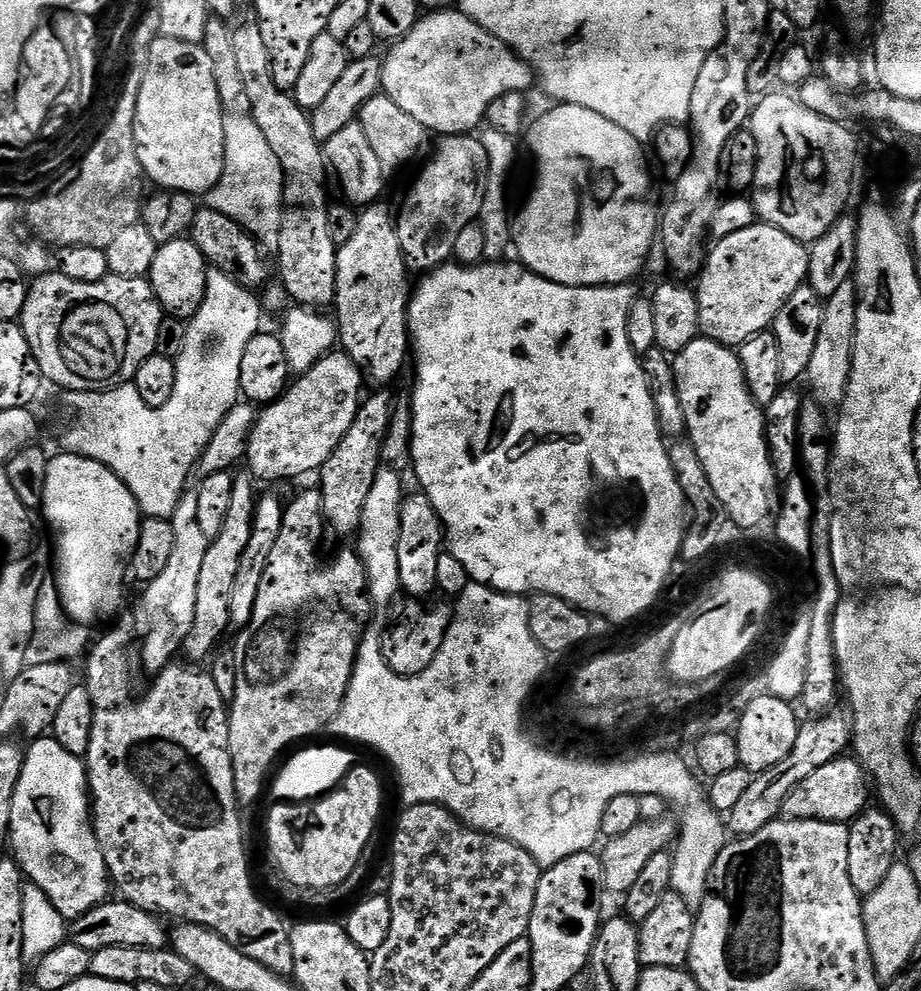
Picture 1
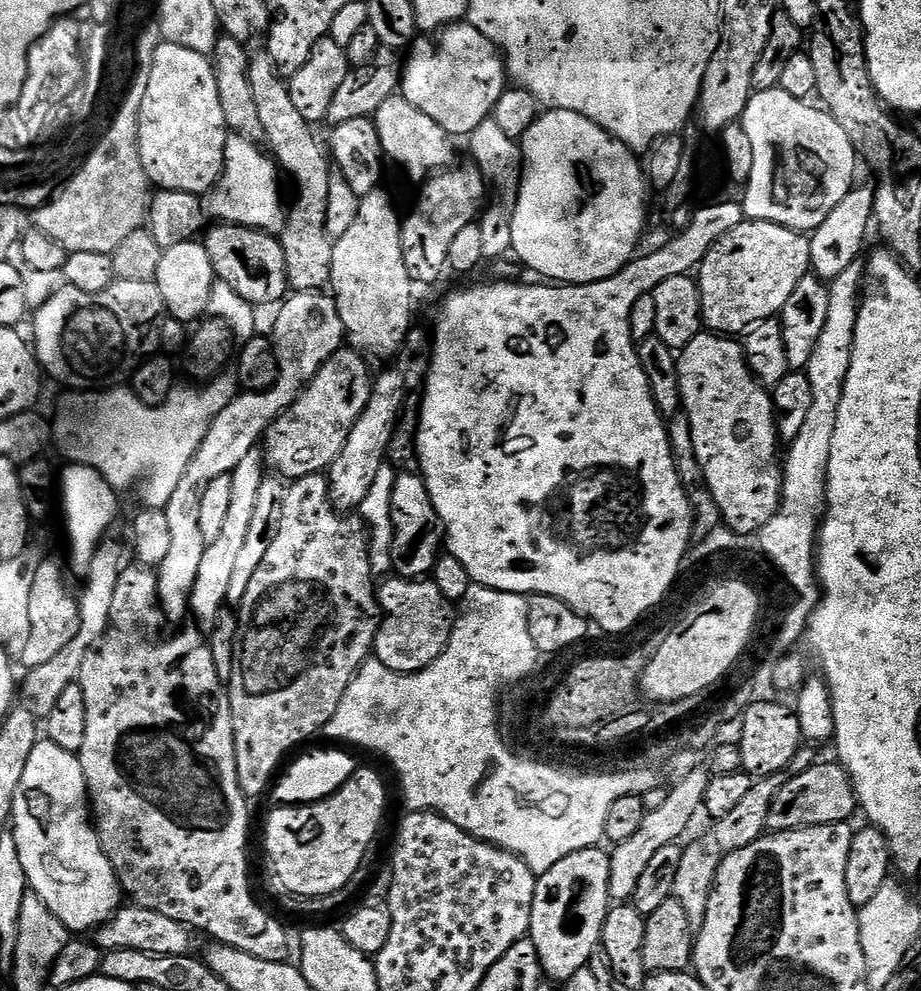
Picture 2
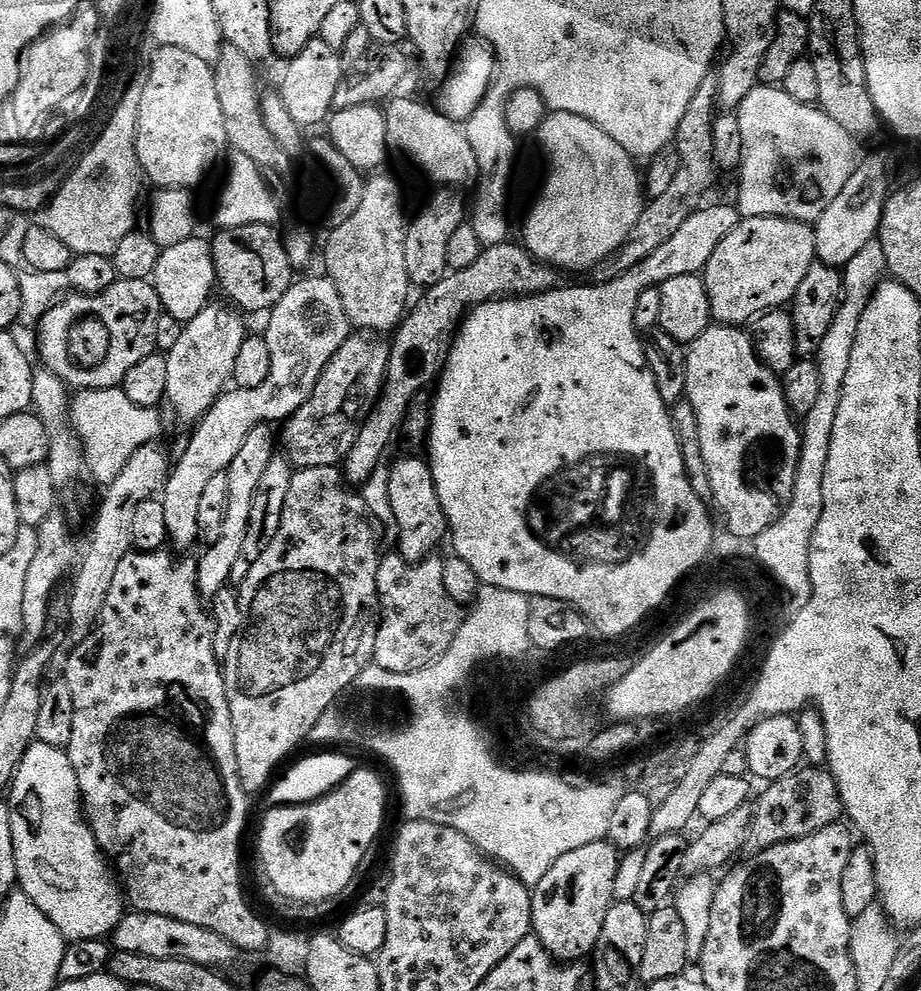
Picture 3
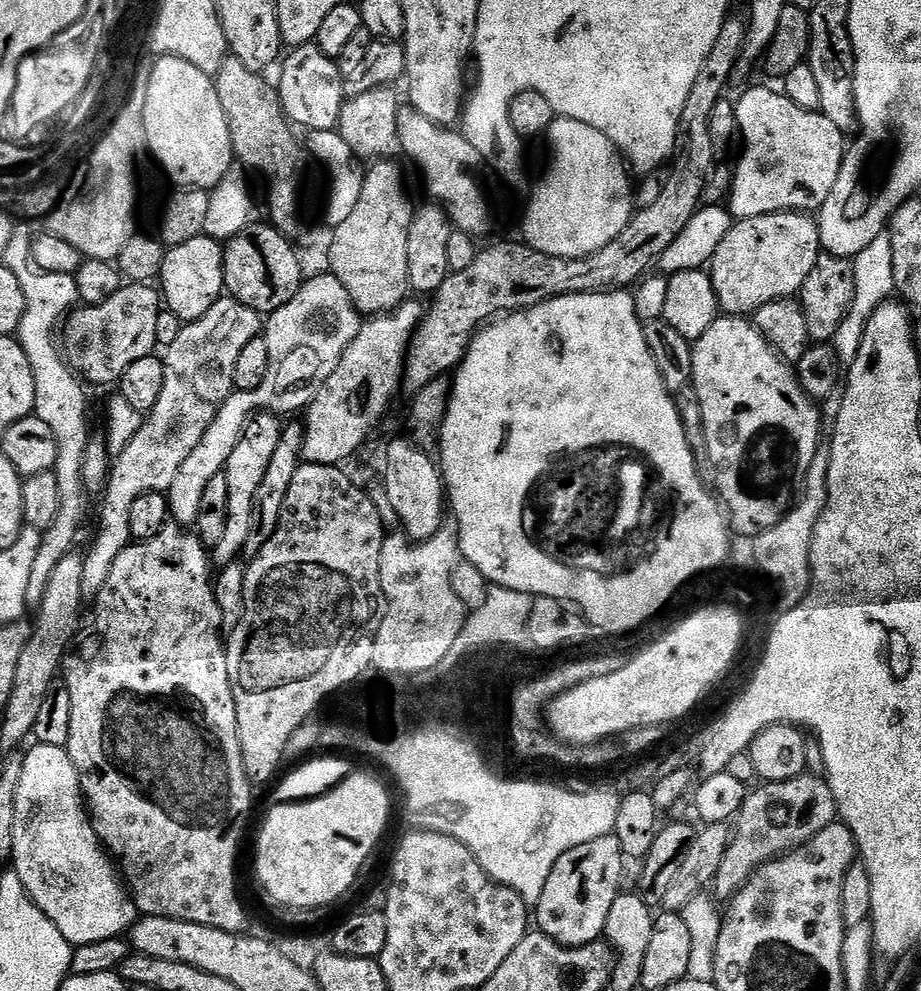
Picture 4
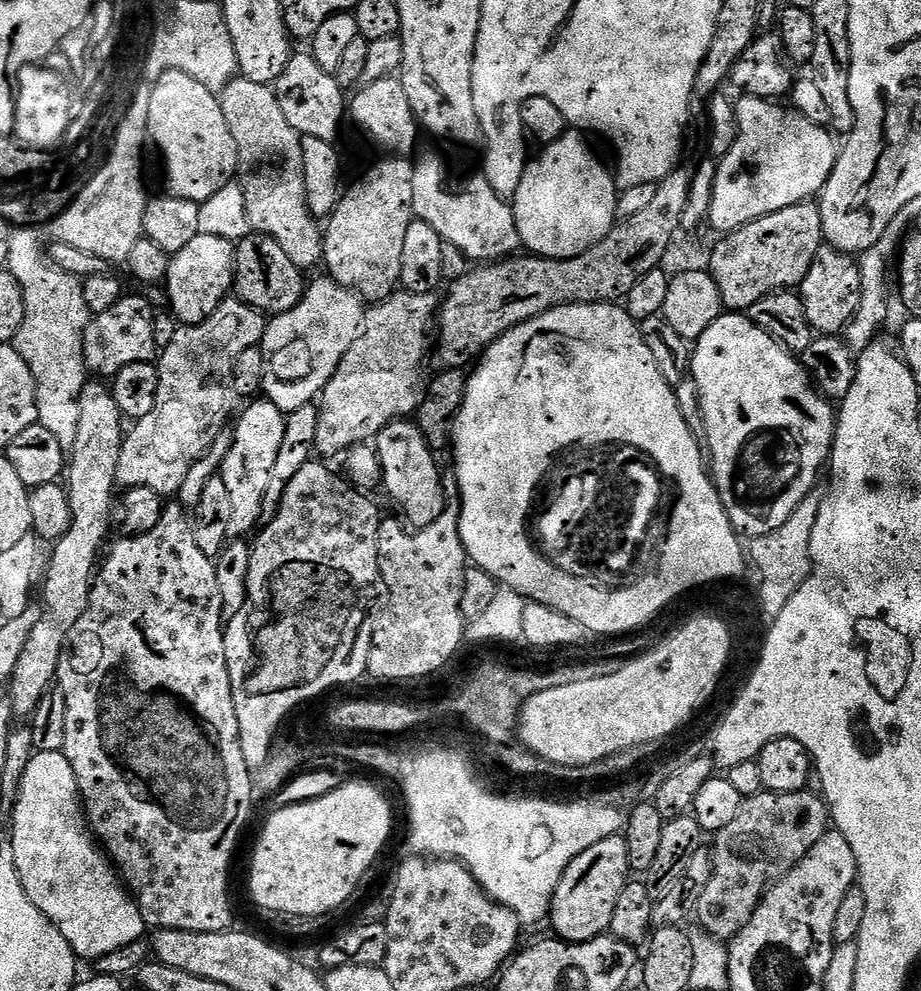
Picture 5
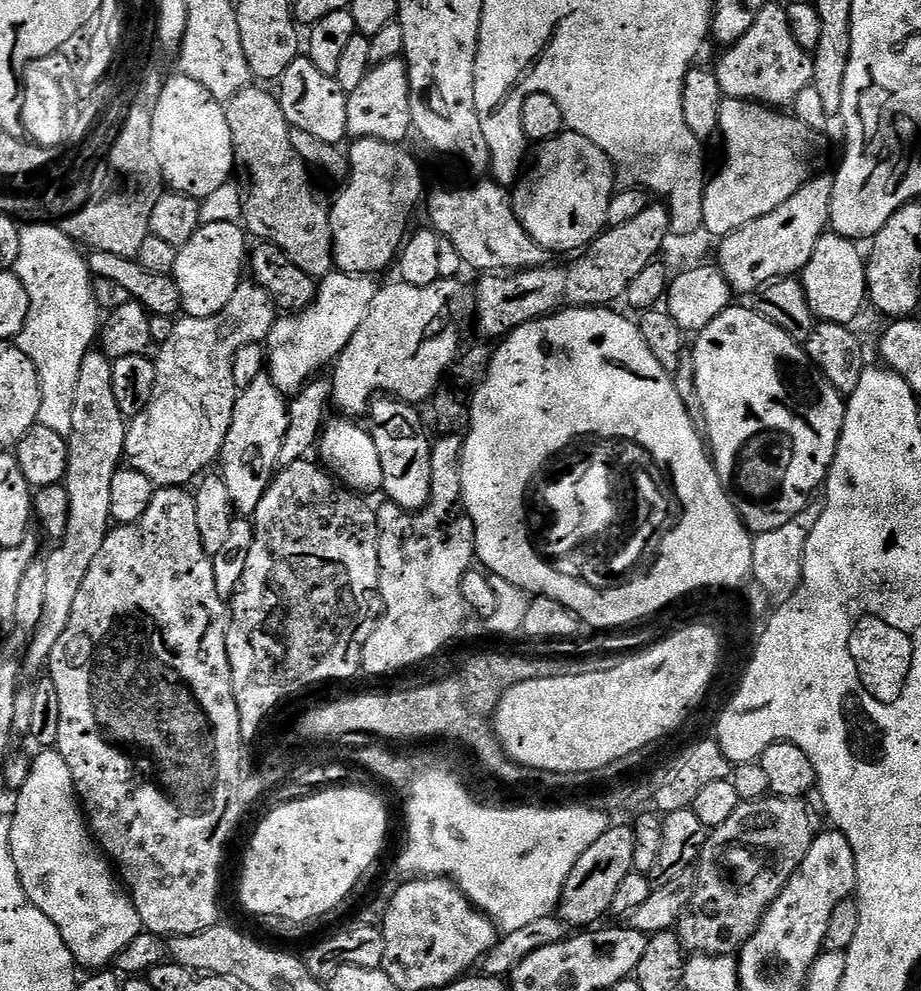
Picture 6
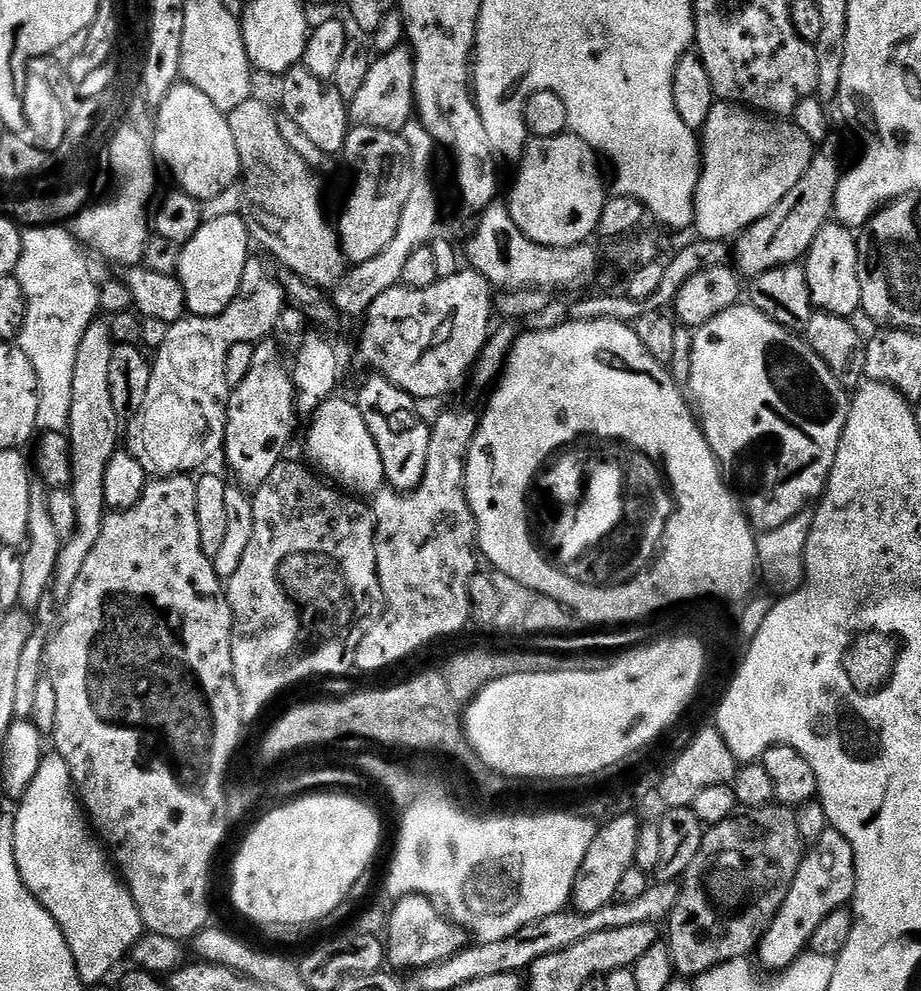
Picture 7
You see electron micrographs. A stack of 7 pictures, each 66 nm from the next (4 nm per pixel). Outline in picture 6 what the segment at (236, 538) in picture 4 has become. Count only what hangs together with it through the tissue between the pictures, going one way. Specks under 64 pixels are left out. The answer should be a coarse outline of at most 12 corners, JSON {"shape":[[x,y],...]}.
{"shape":[[271,376],[237,395],[218,475],[255,517],[286,438],[288,400]]}

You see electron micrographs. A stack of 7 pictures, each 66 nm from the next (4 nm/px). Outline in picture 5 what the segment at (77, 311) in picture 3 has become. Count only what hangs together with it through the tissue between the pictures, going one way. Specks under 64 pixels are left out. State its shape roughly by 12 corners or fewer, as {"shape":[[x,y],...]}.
{"shape":[[125,294],[84,331],[85,369],[114,377],[151,361],[154,311]]}

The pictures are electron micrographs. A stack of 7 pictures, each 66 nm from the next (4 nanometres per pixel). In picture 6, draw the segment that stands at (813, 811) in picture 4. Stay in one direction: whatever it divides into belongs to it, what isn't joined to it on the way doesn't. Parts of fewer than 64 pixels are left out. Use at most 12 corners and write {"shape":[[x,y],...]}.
{"shape":[[807,799],[709,831],[678,925],[739,953],[816,841]]}

